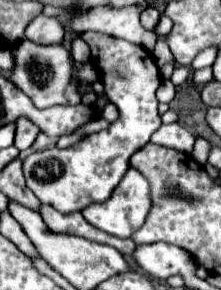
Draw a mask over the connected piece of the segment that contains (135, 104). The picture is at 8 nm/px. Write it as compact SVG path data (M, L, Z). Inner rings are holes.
M83 32L81 38L91 48L95 68L103 72L101 82L105 84L105 94L109 102L119 108L119 118L107 130L89 134L65 150L47 148L31 154L23 162L27 188L31 188L31 192L43 204L51 204L61 214L81 212L89 204L105 202L115 190L117 182L125 176L131 154L143 148L151 134L161 126L161 118L157 114L159 102L155 98L161 76L151 52L127 40L111 38L99 32Z

